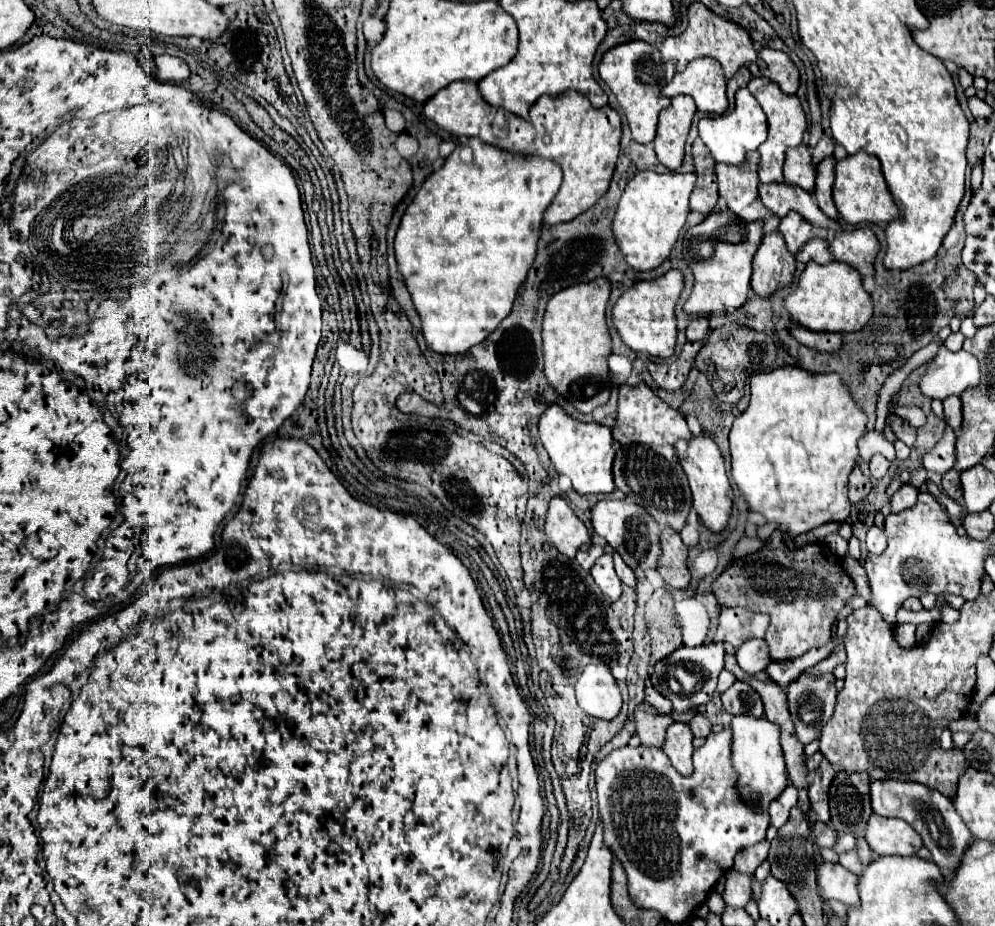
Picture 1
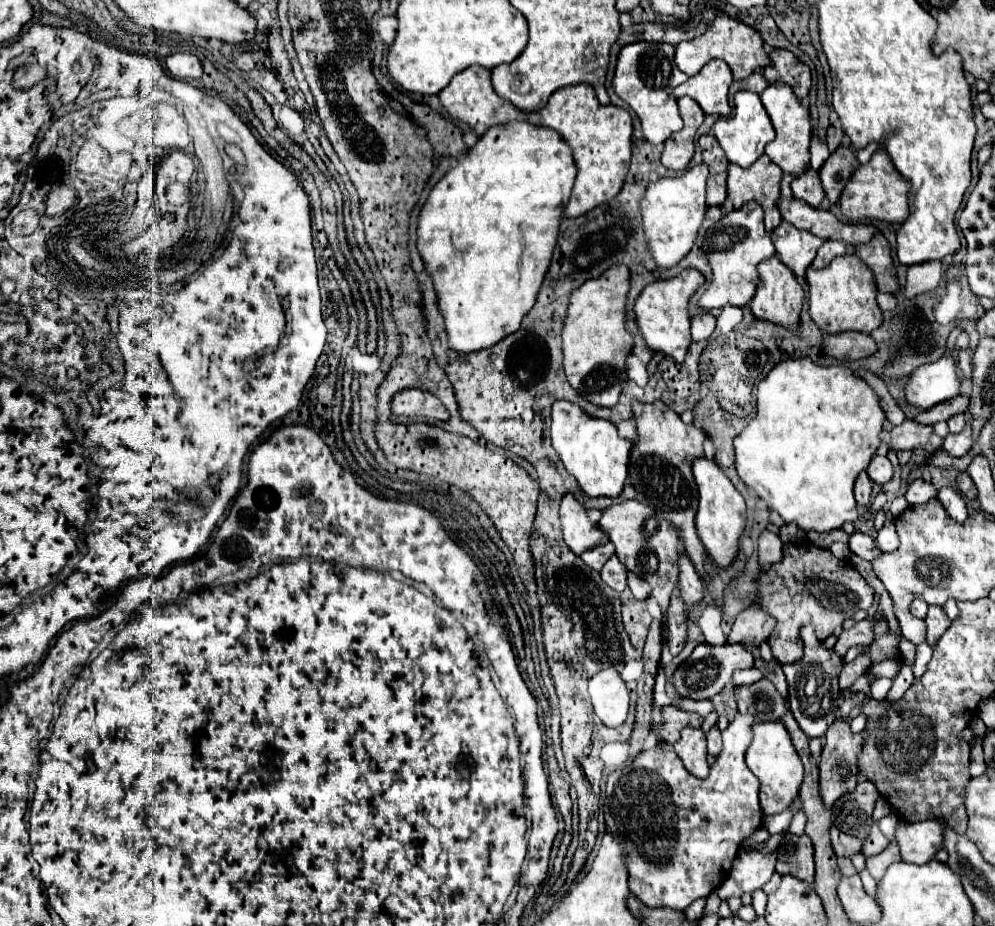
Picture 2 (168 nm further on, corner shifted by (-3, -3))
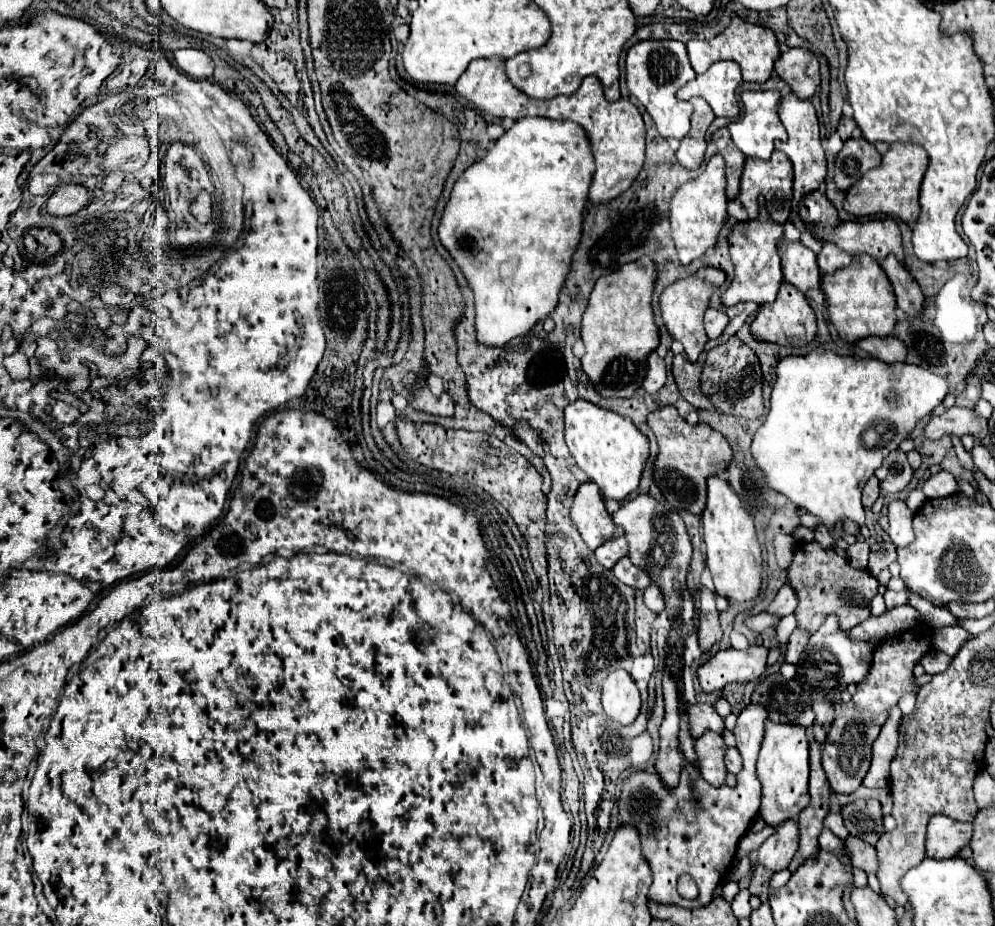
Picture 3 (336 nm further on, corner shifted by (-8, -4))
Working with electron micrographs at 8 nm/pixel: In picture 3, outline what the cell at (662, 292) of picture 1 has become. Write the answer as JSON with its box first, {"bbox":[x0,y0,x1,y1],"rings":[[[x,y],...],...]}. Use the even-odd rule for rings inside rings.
{"bbox":[661,268,725,362],"rings":[[[699,268],[689,278],[677,280],[675,284],[667,286],[665,292],[661,294],[663,322],[669,330],[669,334],[685,346],[685,354],[689,356],[691,362],[695,362],[699,358],[705,342],[709,340],[707,334],[705,334],[705,328],[703,328],[703,314],[709,308],[709,300],[711,300],[711,294],[715,292],[715,286],[721,286],[723,282],[725,282],[723,270],[719,270],[719,268]]]}

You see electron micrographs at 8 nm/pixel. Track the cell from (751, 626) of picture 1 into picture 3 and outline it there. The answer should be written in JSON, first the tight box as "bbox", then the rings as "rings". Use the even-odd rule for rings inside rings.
{"bbox":[767,584,799,618],"rings":[[[783,584],[783,588],[777,592],[775,600],[769,604],[767,612],[777,614],[779,618],[783,618],[783,616],[795,612],[797,602],[799,602],[799,600],[795,598],[795,590],[791,590],[791,584]]]}

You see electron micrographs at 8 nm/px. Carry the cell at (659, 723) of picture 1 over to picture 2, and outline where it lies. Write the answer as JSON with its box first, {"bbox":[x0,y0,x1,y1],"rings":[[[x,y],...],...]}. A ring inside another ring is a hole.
{"bbox":[652,707,704,745],"rings":[[[662,707],[662,723],[660,725],[652,725],[652,731],[668,745],[674,745],[674,741],[678,741],[682,727],[700,727],[704,721],[704,717],[696,715],[696,713],[686,713],[680,711],[676,707]]]}

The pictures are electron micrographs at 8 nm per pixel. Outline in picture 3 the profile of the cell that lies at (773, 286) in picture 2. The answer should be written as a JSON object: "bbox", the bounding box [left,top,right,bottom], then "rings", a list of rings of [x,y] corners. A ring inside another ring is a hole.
{"bbox":[751,282,817,346],"rings":[[[783,282],[777,294],[777,300],[773,304],[765,304],[759,308],[757,318],[751,324],[751,334],[759,342],[771,342],[781,346],[807,346],[817,332],[815,314],[805,298],[803,292],[799,292],[795,286]]]}

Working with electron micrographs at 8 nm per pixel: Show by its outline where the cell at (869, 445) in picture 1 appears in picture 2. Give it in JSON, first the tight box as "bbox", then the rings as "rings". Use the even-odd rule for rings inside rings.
{"bbox":[880,419,932,451],"rings":[[[906,419],[902,425],[884,433],[880,443],[886,443],[890,451],[904,451],[904,449],[916,449],[926,445],[930,435],[932,435],[932,427],[918,425],[912,419]]]}

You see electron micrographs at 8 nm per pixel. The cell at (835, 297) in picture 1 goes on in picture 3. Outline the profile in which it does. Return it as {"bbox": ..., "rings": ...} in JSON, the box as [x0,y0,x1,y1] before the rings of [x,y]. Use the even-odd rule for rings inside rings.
{"bbox":[821,254,897,342],"rings":[[[867,254],[857,262],[853,260],[847,268],[823,276],[821,288],[829,296],[829,316],[843,340],[857,342],[863,336],[885,338],[893,332],[897,324],[897,316],[895,316],[897,302],[895,302],[893,286],[877,260],[869,258]]]}

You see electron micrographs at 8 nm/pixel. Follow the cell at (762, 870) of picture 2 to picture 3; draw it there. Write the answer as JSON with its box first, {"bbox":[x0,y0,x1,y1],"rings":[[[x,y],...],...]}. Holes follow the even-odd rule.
{"bbox":[751,820,799,872],"rings":[[[787,820],[777,826],[775,834],[771,834],[759,850],[751,852],[751,862],[763,864],[765,868],[777,872],[777,870],[783,870],[789,866],[797,848],[799,848],[797,822]]]}

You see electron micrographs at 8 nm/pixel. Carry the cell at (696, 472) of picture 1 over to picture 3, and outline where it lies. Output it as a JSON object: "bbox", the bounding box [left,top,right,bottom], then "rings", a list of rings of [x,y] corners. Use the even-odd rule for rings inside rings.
{"bbox":[703,476,761,602],"rings":[[[713,476],[707,480],[709,498],[703,512],[703,540],[707,546],[707,568],[711,570],[715,582],[715,594],[731,600],[731,602],[749,602],[755,600],[761,592],[761,546],[755,534],[753,518],[749,516],[739,496],[731,490],[731,486]]]}

